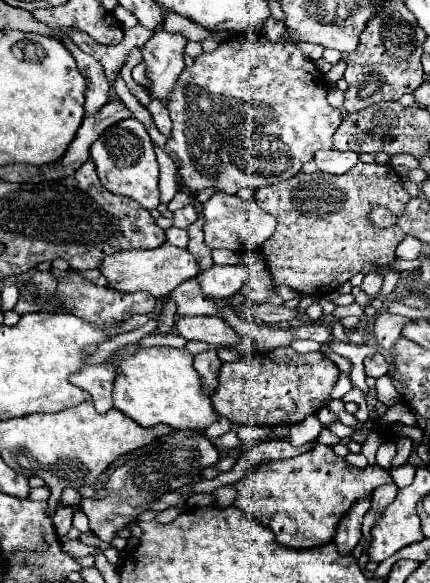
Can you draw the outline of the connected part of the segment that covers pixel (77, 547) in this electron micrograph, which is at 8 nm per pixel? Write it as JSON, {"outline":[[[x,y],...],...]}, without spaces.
{"outline":[[[67,537],[61,539],[61,547],[63,547],[63,551],[65,551],[67,555],[71,555],[71,557],[75,557],[75,559],[85,557],[85,555],[95,555],[95,553],[99,551],[99,547],[89,547],[89,545],[81,543],[79,539],[67,539]]]}

